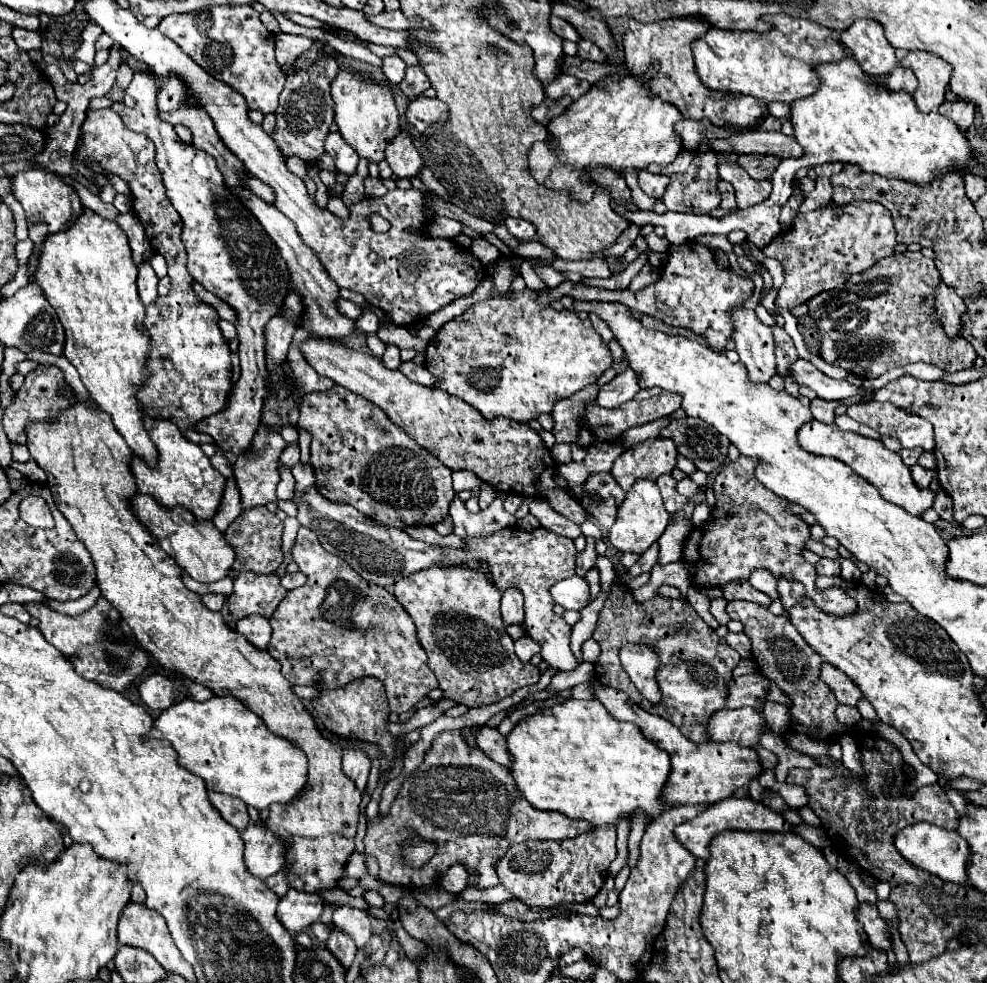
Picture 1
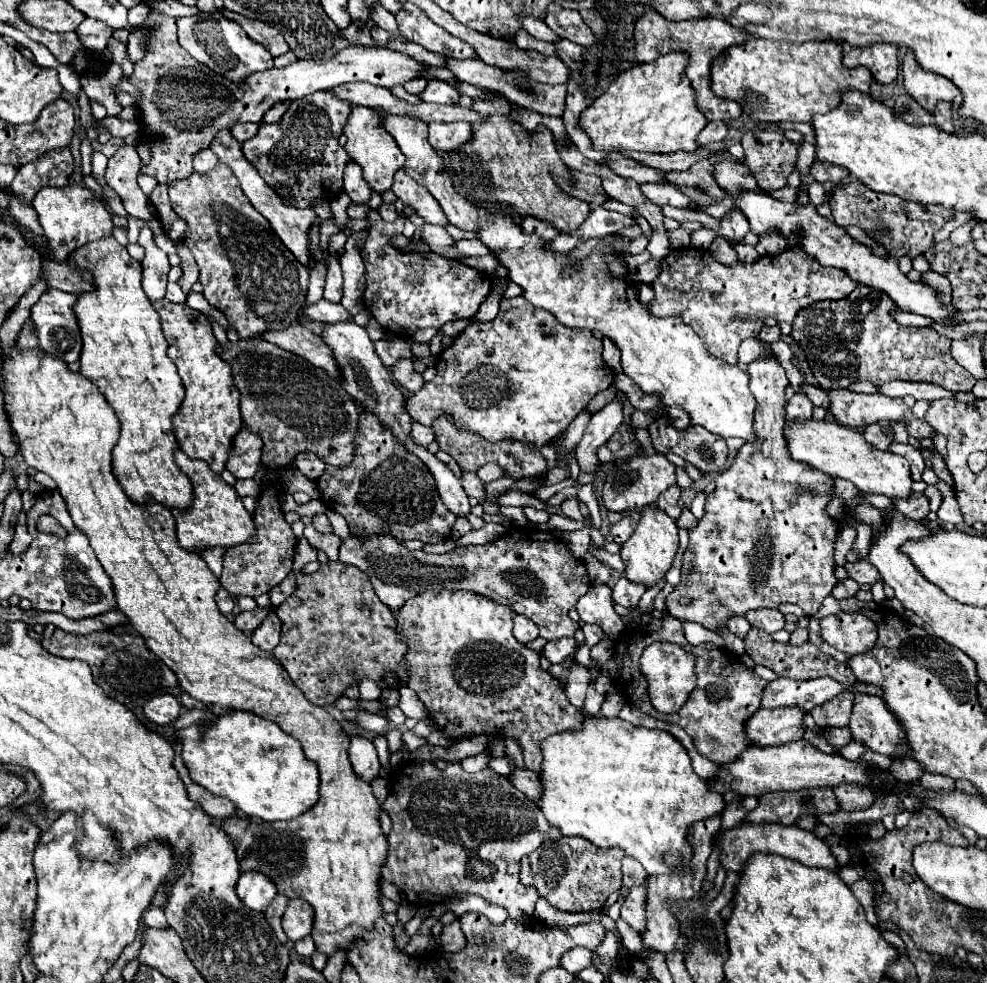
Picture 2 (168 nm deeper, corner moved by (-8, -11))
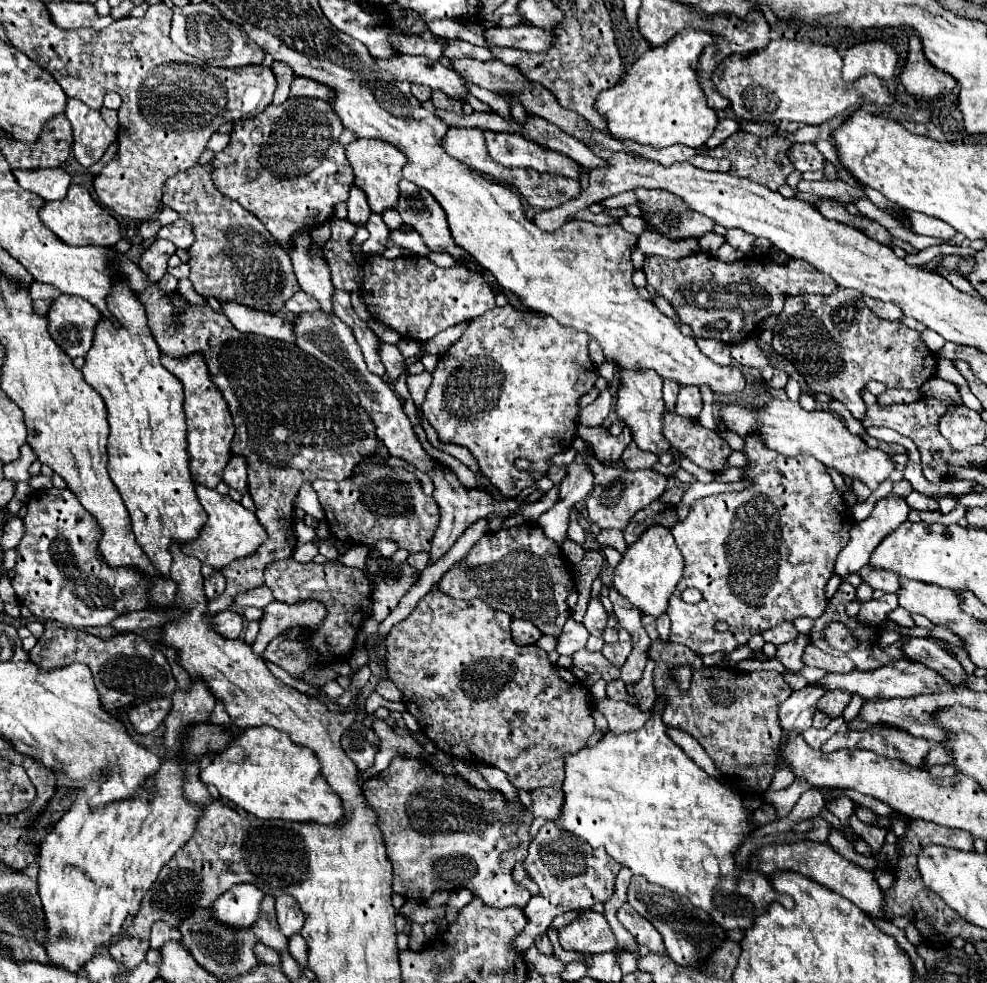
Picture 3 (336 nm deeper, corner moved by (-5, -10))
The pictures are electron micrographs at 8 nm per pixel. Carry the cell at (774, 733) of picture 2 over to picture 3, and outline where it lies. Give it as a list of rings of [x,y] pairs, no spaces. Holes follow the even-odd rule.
[[[804,687],[800,691],[792,691],[792,695],[780,703],[778,719],[784,731],[806,731],[812,727],[812,717],[816,713],[816,703],[826,691],[820,687]]]

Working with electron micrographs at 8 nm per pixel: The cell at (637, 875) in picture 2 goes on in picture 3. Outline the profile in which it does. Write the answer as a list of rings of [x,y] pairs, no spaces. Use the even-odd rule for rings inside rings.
[[[632,877],[628,903],[662,933],[670,959],[674,959],[674,963],[682,963],[682,967],[706,967],[706,959],[710,959],[710,955],[714,955],[714,951],[718,951],[726,941],[726,931],[722,931],[706,911],[694,907],[686,897],[672,897],[672,891],[662,889],[644,877]]]

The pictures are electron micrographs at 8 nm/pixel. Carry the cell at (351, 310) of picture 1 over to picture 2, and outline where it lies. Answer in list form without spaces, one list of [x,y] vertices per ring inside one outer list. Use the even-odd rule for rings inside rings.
[[[329,300],[305,304],[301,314],[311,320],[319,320],[319,322],[341,322],[341,320],[349,318],[349,312],[345,312],[345,308],[341,308],[341,304],[335,304]]]

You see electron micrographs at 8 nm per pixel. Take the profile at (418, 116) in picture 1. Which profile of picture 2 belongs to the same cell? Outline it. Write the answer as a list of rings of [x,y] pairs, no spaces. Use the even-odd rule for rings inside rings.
[[[469,122],[429,124],[429,144],[441,152],[457,152],[473,136]]]

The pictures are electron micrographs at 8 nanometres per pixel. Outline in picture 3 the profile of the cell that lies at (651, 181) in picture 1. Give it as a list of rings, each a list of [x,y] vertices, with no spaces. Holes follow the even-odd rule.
[[[638,189],[636,197],[640,201],[640,207],[646,213],[648,225],[664,233],[668,237],[700,237],[708,231],[712,231],[714,221],[706,219],[706,215],[698,215],[696,211],[690,211],[682,199],[676,195],[670,195],[668,191],[646,191]]]

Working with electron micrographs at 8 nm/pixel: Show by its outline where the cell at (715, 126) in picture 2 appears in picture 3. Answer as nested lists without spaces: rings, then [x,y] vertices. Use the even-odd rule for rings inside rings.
[[[720,119],[718,125],[714,127],[710,139],[706,141],[706,145],[708,147],[718,147],[718,145],[722,145],[722,141],[726,141],[736,131],[738,131],[738,123],[734,119]]]

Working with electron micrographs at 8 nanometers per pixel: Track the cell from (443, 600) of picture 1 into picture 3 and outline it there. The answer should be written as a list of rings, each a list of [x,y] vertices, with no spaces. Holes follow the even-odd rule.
[[[432,589],[428,595],[424,595],[420,599],[420,603],[416,605],[416,609],[402,621],[396,623],[390,633],[384,639],[386,645],[386,671],[390,681],[396,683],[396,687],[402,691],[404,695],[404,705],[408,707],[408,711],[418,719],[420,729],[426,733],[426,737],[444,753],[454,755],[454,757],[462,757],[464,761],[478,761],[478,763],[488,763],[494,765],[498,769],[502,769],[510,783],[518,789],[530,791],[536,787],[560,787],[562,785],[562,777],[564,777],[564,765],[562,765],[562,755],[564,753],[576,753],[578,749],[582,749],[588,741],[588,737],[594,733],[594,719],[590,717],[588,705],[592,703],[588,689],[584,687],[584,683],[580,679],[576,679],[568,669],[560,669],[556,665],[552,665],[546,657],[546,651],[534,647],[534,645],[516,645],[512,641],[510,635],[510,621],[512,617],[506,613],[498,613],[492,607],[488,607],[482,599],[472,599],[472,601],[462,601],[462,599],[452,599],[446,593]]]

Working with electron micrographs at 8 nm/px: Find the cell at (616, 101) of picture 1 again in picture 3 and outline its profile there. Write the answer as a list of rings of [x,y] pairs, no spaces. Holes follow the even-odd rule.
[[[684,29],[680,35],[676,35],[674,39],[664,43],[662,47],[646,51],[632,65],[632,75],[626,75],[614,87],[602,91],[598,95],[594,107],[606,119],[606,127],[608,127],[610,135],[614,139],[630,139],[630,141],[636,141],[642,147],[654,147],[654,149],[664,149],[664,147],[670,147],[670,145],[676,145],[676,143],[700,149],[708,141],[714,125],[718,123],[718,117],[706,105],[704,91],[700,89],[698,79],[696,79],[698,57],[700,57],[702,49],[710,43],[714,43],[712,35],[706,35],[706,33],[694,31],[694,29]]]

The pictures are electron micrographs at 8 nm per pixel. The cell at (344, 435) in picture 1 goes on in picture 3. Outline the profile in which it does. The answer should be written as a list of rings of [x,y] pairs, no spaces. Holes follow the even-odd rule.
[[[378,443],[376,453],[366,459],[362,475],[348,477],[344,481],[314,481],[312,483],[314,491],[318,493],[320,505],[326,513],[328,527],[330,527],[332,535],[338,537],[344,543],[374,545],[378,539],[388,537],[388,539],[398,541],[400,547],[408,549],[410,553],[430,551],[432,535],[434,535],[434,531],[438,527],[438,519],[440,519],[440,509],[434,503],[434,499],[422,491],[422,485],[420,485],[418,477],[414,473],[410,473],[406,467],[388,467],[386,465],[388,457],[390,457],[388,449],[382,443]]]

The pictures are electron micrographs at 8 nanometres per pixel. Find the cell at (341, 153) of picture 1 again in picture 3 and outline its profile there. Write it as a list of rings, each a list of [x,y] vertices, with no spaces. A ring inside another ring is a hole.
[[[350,187],[350,197],[346,201],[348,205],[348,221],[354,225],[364,225],[370,217],[370,207],[366,203],[366,195],[362,195],[362,191],[358,191],[358,187]]]

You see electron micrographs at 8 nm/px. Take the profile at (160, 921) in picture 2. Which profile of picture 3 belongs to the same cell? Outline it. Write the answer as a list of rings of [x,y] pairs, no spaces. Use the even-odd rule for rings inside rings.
[[[158,921],[158,923],[154,923],[154,927],[152,927],[152,939],[150,939],[150,947],[152,949],[160,949],[166,941],[178,941],[180,939],[180,933],[178,933],[178,929],[176,927],[170,927],[168,923],[164,923],[164,921]]]

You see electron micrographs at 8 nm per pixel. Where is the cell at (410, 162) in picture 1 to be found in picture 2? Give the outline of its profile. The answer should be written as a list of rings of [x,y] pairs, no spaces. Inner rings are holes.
[[[403,168],[395,176],[393,192],[405,206],[409,206],[425,222],[439,224],[439,226],[447,224],[445,214],[441,212],[441,206],[437,204],[437,200],[433,200],[433,196],[429,196],[429,192],[425,192],[425,188],[421,188],[421,184],[417,184],[413,178],[409,178],[403,172]]]

